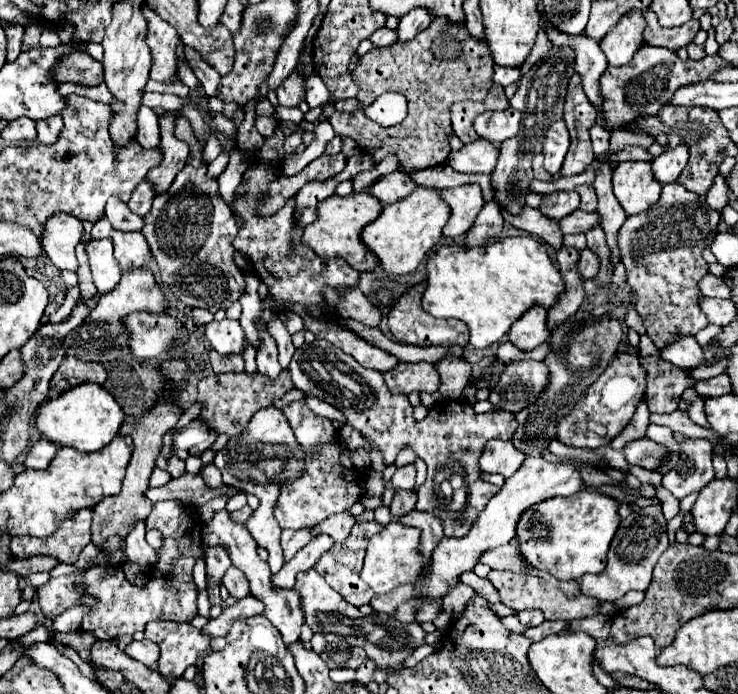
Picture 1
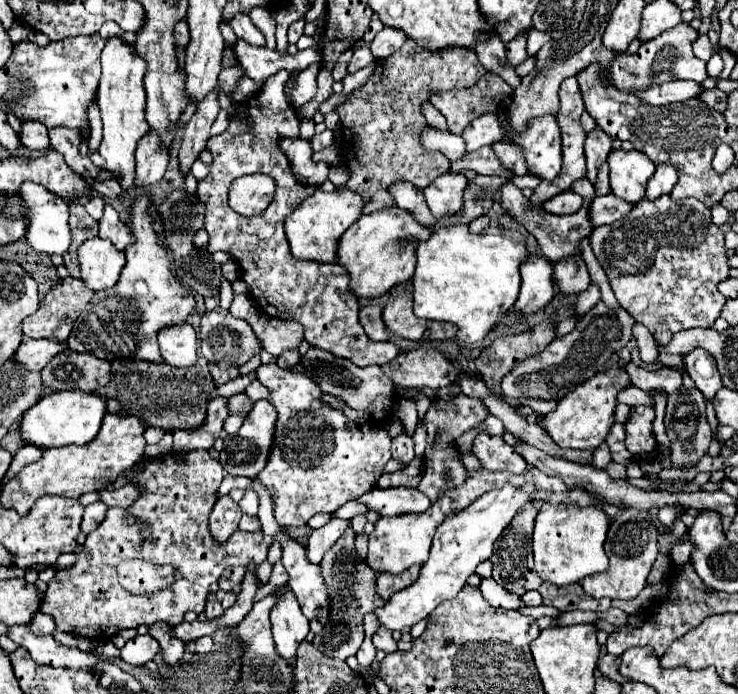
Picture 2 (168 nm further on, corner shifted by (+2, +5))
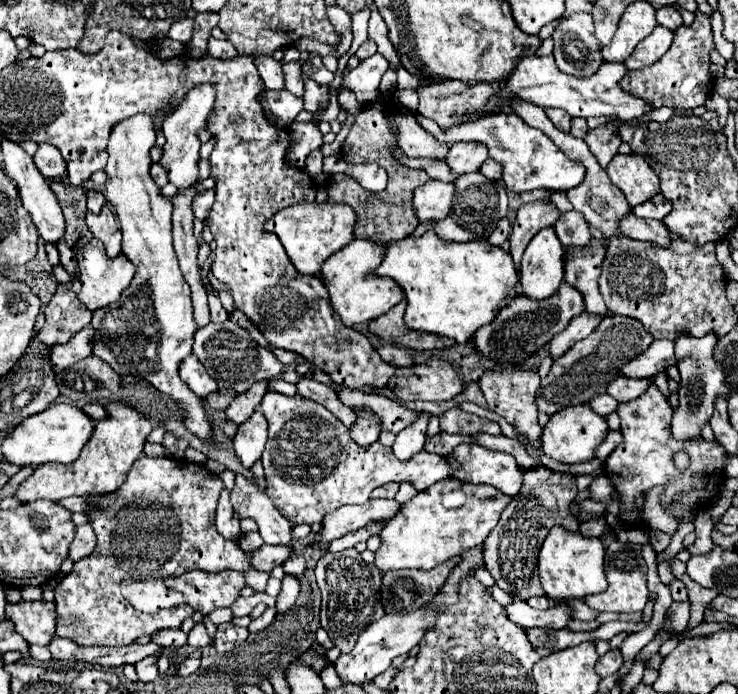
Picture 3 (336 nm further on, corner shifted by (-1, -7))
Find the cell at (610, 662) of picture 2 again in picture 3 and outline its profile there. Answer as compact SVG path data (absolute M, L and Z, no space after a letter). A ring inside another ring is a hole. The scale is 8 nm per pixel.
M609 650L599 662L597 662L597 674L599 676L613 676L623 668L623 656L619 650Z

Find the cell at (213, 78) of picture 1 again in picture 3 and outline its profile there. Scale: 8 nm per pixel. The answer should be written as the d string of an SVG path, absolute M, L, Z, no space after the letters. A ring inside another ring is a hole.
M187 16L173 24L173 28L169 30L169 38L181 44L187 44L191 40L191 30L193 30L193 16Z

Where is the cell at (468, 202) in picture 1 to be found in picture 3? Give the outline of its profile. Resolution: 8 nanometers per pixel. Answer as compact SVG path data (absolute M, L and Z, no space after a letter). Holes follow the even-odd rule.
M429 180L421 188L417 188L413 194L413 206L417 210L419 222L445 218L451 212L453 196L455 196L453 184L445 184L437 180Z

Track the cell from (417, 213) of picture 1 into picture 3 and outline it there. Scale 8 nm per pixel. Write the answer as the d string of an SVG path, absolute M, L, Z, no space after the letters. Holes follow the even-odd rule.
M353 240L323 264L321 276L331 294L331 306L341 316L345 326L357 326L361 322L369 322L389 312L395 304L405 300L401 288L397 288L395 280L381 278L373 272L377 264L381 264L381 256L385 256L385 242L379 240Z

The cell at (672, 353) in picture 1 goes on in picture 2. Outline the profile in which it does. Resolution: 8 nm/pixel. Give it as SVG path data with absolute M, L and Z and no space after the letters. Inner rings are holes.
M696 348L694 352L690 352L690 356L684 356L684 368L694 380L696 388L700 388L700 392L712 402L716 392L722 388L722 380L716 370L714 356Z

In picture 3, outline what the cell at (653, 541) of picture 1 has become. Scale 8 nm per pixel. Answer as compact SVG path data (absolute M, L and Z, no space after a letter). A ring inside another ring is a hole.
M613 538L607 544L605 554L605 574L609 580L609 588L601 594L585 596L585 604L599 610L599 612L639 612L647 604L649 588L647 588L647 564L641 554L641 544L621 542Z

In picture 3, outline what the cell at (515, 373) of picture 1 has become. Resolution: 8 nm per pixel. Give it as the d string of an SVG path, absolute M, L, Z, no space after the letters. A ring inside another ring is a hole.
M605 316L585 340L579 340L565 356L553 362L549 374L543 378L543 386L537 390L537 410L553 416L567 406L587 404L597 394L603 394L609 380L619 376L619 368L645 352L651 342L653 338L645 334L641 322L627 316Z

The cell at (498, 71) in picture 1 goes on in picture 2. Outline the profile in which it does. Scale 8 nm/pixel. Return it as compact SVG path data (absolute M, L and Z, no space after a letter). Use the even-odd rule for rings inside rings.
M520 32L516 38L512 38L508 44L506 44L506 60L516 66L520 64L522 60L526 60L526 36L528 32Z

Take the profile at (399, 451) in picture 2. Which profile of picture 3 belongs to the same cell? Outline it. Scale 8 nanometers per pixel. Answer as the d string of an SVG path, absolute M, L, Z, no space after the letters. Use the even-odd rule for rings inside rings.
M423 412L413 424L409 424L405 430L401 430L397 434L397 440L393 444L393 452L399 460L411 460L417 452L423 450L427 422L429 422L429 416Z

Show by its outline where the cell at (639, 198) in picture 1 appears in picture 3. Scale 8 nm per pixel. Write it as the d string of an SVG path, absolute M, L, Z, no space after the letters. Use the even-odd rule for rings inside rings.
M617 154L607 166L607 174L625 194L629 208L635 208L637 204L643 204L651 196L659 194L659 178L643 156Z

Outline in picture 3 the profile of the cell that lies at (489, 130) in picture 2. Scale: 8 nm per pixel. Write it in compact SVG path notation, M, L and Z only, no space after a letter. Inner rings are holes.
M453 144L451 152L447 156L447 164L453 172L457 174L467 174L467 172L477 172L481 164L489 158L489 150L485 144Z

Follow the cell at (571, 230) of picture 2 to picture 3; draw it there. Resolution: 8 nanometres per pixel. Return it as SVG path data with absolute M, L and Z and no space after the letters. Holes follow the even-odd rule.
M593 238L589 248L565 248L565 282L585 296L585 310L591 314L607 314L599 292L599 274L605 258L607 242Z

